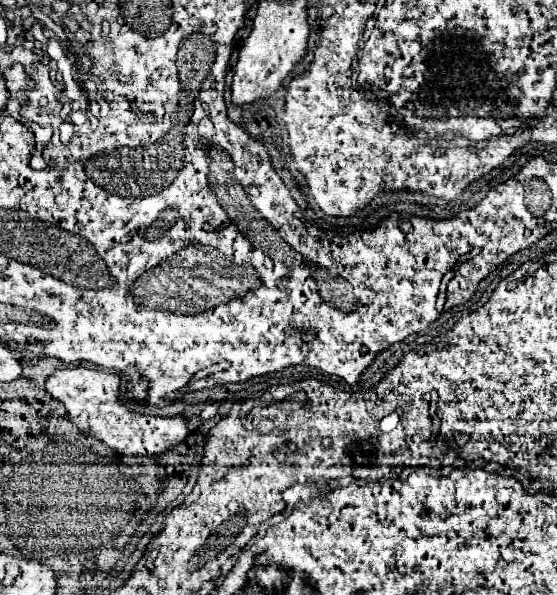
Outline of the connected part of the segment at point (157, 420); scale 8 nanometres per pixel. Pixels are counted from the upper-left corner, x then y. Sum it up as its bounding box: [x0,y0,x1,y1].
[46,367,188,455]

